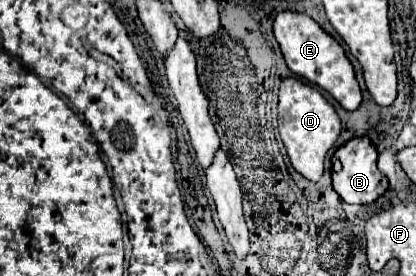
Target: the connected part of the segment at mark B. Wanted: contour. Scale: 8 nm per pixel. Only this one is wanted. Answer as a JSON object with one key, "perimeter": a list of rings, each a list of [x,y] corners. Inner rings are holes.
{"perimeter":[[[352,138],[344,142],[336,150],[336,160],[342,164],[340,172],[332,172],[332,186],[340,194],[340,198],[348,204],[370,204],[378,196],[382,196],[388,190],[388,178],[378,170],[376,166],[376,146],[370,142],[370,138]]]}

